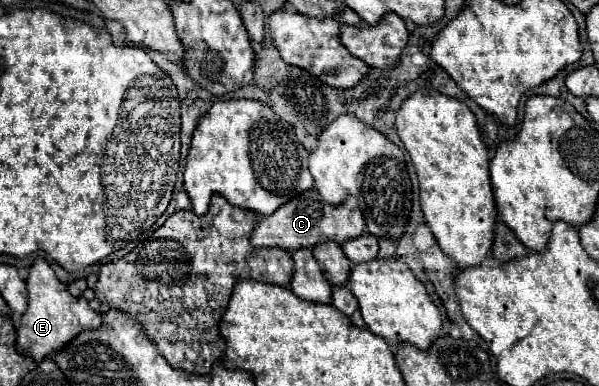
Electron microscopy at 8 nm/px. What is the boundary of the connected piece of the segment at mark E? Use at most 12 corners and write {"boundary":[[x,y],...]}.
{"boundary":[[45,259],[27,275],[17,349],[35,361],[101,325]]}

